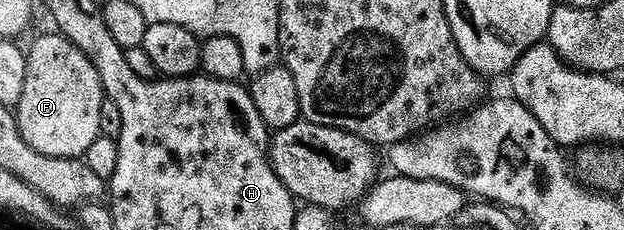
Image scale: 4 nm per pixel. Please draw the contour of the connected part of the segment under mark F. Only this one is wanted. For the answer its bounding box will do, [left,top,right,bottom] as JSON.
[17,34,105,160]

